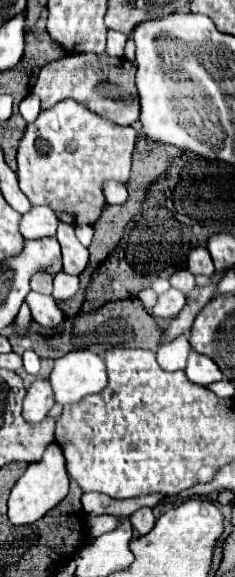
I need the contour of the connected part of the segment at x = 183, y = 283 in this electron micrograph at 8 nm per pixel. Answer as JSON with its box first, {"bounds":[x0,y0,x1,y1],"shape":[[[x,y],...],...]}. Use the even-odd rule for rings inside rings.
{"bounds":[170,271,196,295],"shape":[[[178,271],[178,273],[174,273],[172,277],[170,277],[170,285],[174,287],[174,289],[178,289],[178,291],[182,291],[184,295],[188,295],[188,293],[192,293],[194,291],[194,287],[196,287],[196,283],[194,283],[194,275],[190,273],[190,271]]]}

